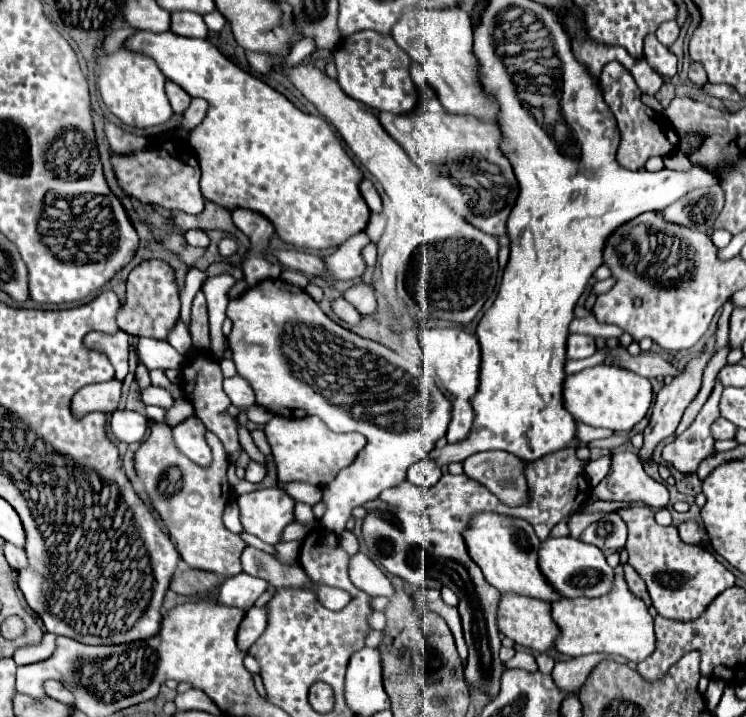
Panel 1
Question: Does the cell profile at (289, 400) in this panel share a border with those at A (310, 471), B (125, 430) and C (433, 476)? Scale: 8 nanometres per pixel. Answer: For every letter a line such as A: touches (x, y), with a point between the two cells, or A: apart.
A: touches (333, 431)
B: apart
C: touches (413, 464)

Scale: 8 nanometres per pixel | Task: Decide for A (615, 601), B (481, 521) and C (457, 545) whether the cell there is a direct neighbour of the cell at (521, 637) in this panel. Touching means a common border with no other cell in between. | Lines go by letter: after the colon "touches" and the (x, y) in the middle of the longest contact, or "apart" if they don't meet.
A: touches (555, 625)
B: touches (527, 595)
C: touches (496, 616)

